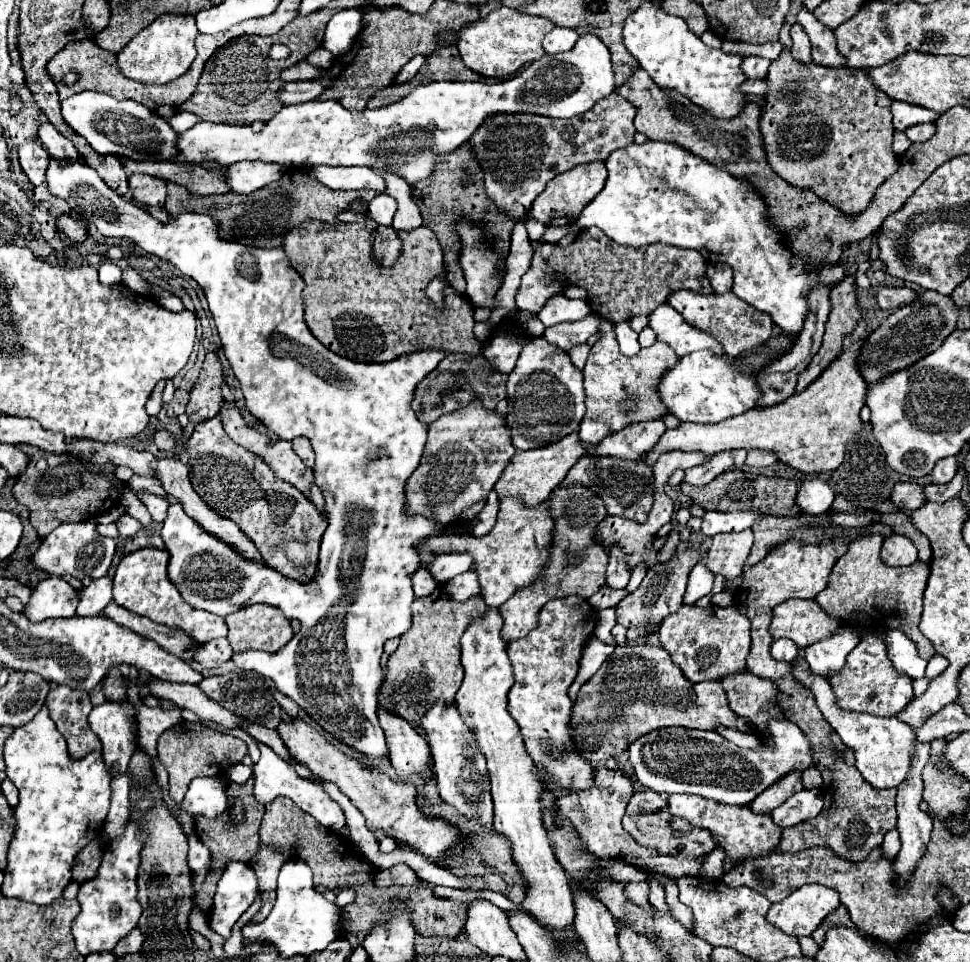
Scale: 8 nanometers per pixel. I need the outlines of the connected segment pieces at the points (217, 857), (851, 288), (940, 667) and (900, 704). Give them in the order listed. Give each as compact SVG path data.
M221 814L221 818L205 818L205 816L201 816L201 818L197 818L197 822L195 822L195 834L199 836L199 840L209 848L209 852L211 852L211 870L209 870L209 874L205 876L205 880L203 880L203 884L201 884L201 890L197 892L197 896L195 896L195 900L197 900L197 904L199 904L199 908L207 914L209 910L211 910L211 902L213 902L213 894L215 894L215 888L217 888L217 880L219 880L219 876L221 876L221 872L225 870L225 866L227 866L227 862L233 862L233 860L239 860L239 862L251 862L251 858L257 854L257 850L259 850L259 830L249 830L249 824L251 822L241 822L241 824L237 824L237 826L233 826L231 824L231 820L229 820L229 814Z
M845 276L839 284L835 284L829 298L831 298L831 314L829 314L829 320L825 326L823 344L821 344L819 352L813 356L813 360L809 362L809 366L801 372L801 378L797 378L795 394L805 390L805 386L813 384L815 378L839 356L839 352L843 348L843 340L853 332L853 328L861 316L857 298L855 298L855 278L853 276Z
M935 654L935 656L933 656L931 660L929 660L929 664L927 664L927 670L925 670L925 676L927 676L929 680L933 680L933 678L937 678L939 674L943 674L947 666L949 666L949 662L945 662L945 658L943 658L943 656Z
M867 634L861 642L849 652L847 664L841 674L831 676L829 684L839 700L839 706L853 712L867 712L875 716L895 716L913 700L911 678L897 672L887 658L887 650L883 640L877 634Z

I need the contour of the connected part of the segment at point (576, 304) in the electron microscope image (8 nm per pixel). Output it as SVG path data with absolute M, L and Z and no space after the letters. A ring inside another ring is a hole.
M551 296L543 310L539 312L539 320L545 326L555 326L561 322L575 322L589 316L589 304L585 300L571 300L567 296Z

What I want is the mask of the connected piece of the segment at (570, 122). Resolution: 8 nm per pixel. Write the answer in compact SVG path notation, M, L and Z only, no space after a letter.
M613 92L597 102L593 110L577 118L545 118L537 114L493 114L469 138L473 156L485 176L485 192L501 214L523 222L533 200L545 190L547 182L573 166L605 160L613 150L633 142L635 106Z

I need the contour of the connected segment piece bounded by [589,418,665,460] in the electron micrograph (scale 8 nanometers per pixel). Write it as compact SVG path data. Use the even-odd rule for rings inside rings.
M655 418L649 422L633 422L633 426L625 426L625 430L619 430L619 434L609 434L609 438L593 446L589 454L597 458L603 456L637 460L641 454L649 452L657 444L663 432L665 432L663 418Z

